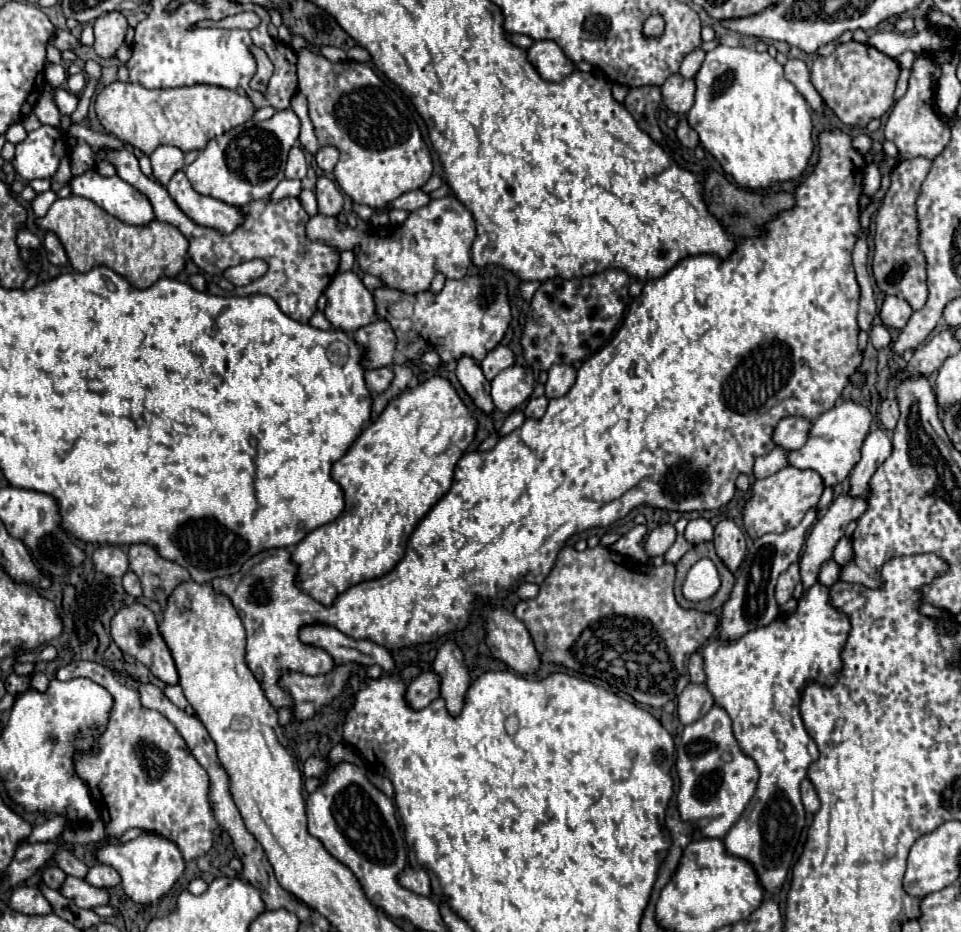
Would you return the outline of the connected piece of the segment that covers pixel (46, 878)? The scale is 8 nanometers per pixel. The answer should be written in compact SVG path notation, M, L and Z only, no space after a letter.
M51 864L51 866L45 866L43 872L41 872L43 882L45 882L49 888L53 888L53 890L59 890L59 888L61 888L65 876L67 876L67 874L65 874L61 868L53 866L53 864Z

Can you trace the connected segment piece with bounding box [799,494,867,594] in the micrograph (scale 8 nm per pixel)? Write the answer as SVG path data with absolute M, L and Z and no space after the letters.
M847 494L837 496L837 498L833 500L833 504L827 508L827 512L825 512L823 516L819 516L817 522L813 524L813 530L811 530L811 534L809 534L809 538L807 538L807 544L805 544L805 552L803 552L803 556L801 556L801 560L799 560L801 582L803 582L803 594L817 582L819 568L821 568L827 560L833 558L833 548L835 548L835 544L841 540L845 526L847 526L851 520L857 520L857 518L865 512L865 508L867 508L867 502L865 502L865 500L867 500L865 496L861 496L859 500L851 500L851 496L847 496Z

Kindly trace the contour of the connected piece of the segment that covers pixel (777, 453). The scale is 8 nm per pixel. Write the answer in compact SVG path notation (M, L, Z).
M775 448L767 456L761 456L755 460L753 476L757 480L761 480L761 478L767 478L767 476L779 472L785 466L787 466L787 452L783 452L783 448Z

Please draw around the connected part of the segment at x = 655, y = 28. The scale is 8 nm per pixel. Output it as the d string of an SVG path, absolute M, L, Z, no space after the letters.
M655 14L655 16L649 16L647 18L647 22L645 22L645 36L659 36L661 32L663 32L663 18L659 16L659 14Z

